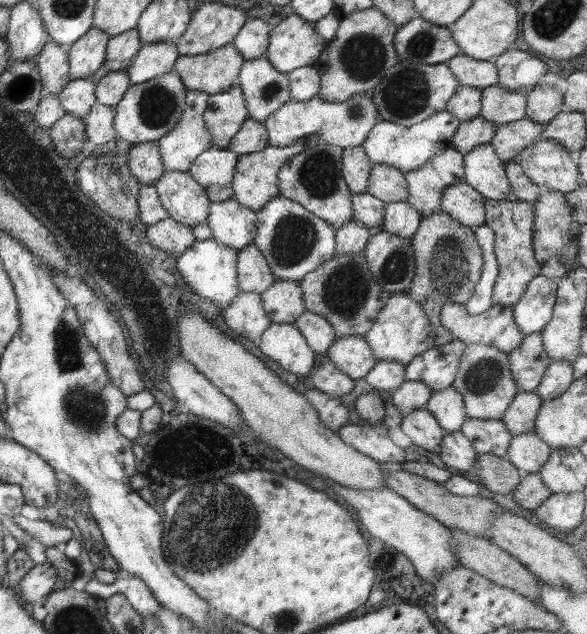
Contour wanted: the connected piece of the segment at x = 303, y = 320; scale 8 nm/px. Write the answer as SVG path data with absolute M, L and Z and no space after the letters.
M307 310L294 321L293 325L305 338L306 344L314 354L326 353L337 338L324 317Z

